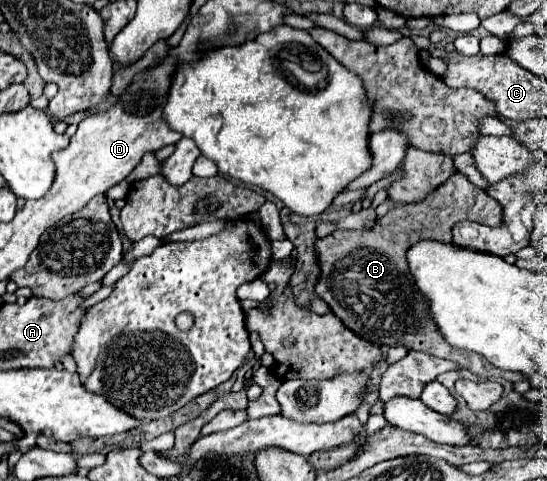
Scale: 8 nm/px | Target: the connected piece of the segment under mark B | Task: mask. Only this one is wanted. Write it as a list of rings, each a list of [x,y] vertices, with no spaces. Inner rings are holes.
[[[463,173],[447,179],[437,193],[415,205],[397,205],[385,217],[377,219],[371,231],[333,231],[325,239],[315,241],[315,257],[319,261],[319,279],[315,293],[329,305],[341,323],[365,341],[375,345],[403,345],[409,351],[423,351],[441,359],[455,361],[463,369],[479,377],[503,377],[511,383],[523,381],[521,373],[495,369],[487,359],[467,349],[451,347],[427,315],[427,299],[415,285],[409,271],[407,251],[423,239],[453,243],[451,229],[459,221],[477,221],[481,225],[499,227],[503,223],[501,205],[485,191],[477,189]]]

